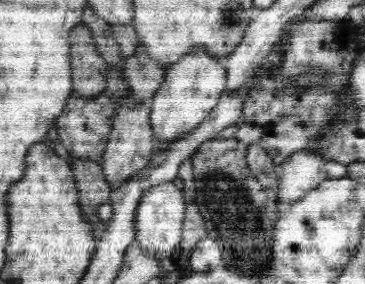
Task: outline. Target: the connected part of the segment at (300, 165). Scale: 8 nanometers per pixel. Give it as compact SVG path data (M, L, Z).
M303 150L291 155L281 164L278 189L278 204L292 204L305 192L329 178L345 177L344 164L323 159L323 155Z

